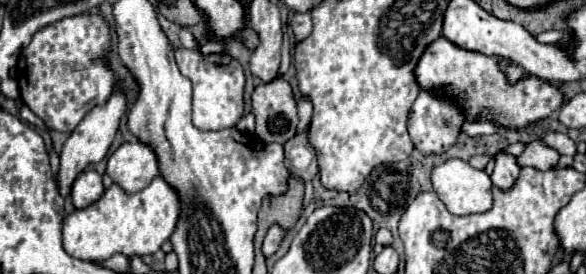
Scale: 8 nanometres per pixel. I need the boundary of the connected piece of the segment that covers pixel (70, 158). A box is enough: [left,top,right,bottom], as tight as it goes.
[55,89,125,197]

